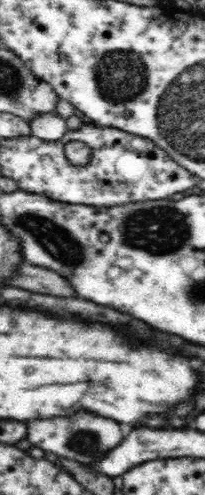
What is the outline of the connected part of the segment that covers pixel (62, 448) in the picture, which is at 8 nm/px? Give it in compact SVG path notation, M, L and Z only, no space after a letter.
M75 412L73 418L39 418L25 422L27 424L27 440L33 446L43 449L45 453L53 453L61 458L73 459L81 465L90 466L100 460L109 450L113 450L123 440L121 426L111 420L91 412Z

